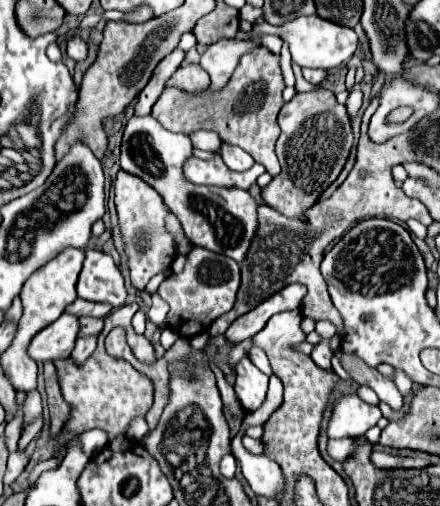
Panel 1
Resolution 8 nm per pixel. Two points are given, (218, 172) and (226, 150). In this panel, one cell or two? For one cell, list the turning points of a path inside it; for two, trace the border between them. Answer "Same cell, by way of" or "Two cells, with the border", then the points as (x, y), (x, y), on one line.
Two cells, with the border (219, 152), (223, 162), (233, 172), (245, 172), (245, 170), (250, 170), (256, 163)

